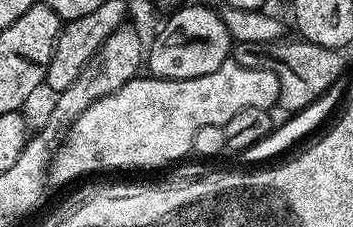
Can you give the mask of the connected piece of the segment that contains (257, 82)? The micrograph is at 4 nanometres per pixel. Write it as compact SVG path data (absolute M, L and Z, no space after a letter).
M228 59L219 69L196 79L176 79L169 81L163 77L139 75L132 78L120 91L96 99L71 123L54 160L50 163L49 180L58 185L66 185L85 173L98 173L101 169L150 169L153 165L166 165L169 161L178 161L192 150L192 139L196 131L209 125L226 125L232 115L248 107L260 107L273 110L279 104L280 79L270 69L244 67Z

